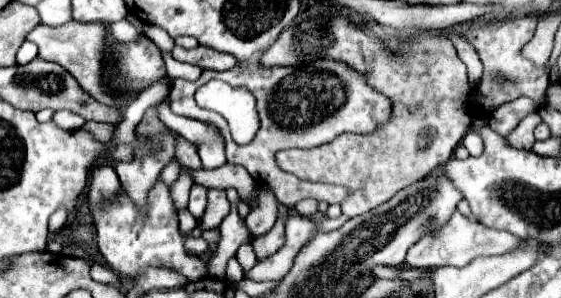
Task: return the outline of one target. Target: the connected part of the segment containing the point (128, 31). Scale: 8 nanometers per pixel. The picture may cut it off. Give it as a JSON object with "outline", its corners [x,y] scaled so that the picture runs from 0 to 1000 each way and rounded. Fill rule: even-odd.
{"outline":[[[217,64],[210,77],[196,77],[196,84],[189,84],[189,97],[210,138],[235,138],[242,124],[242,97],[225,64]]]}

